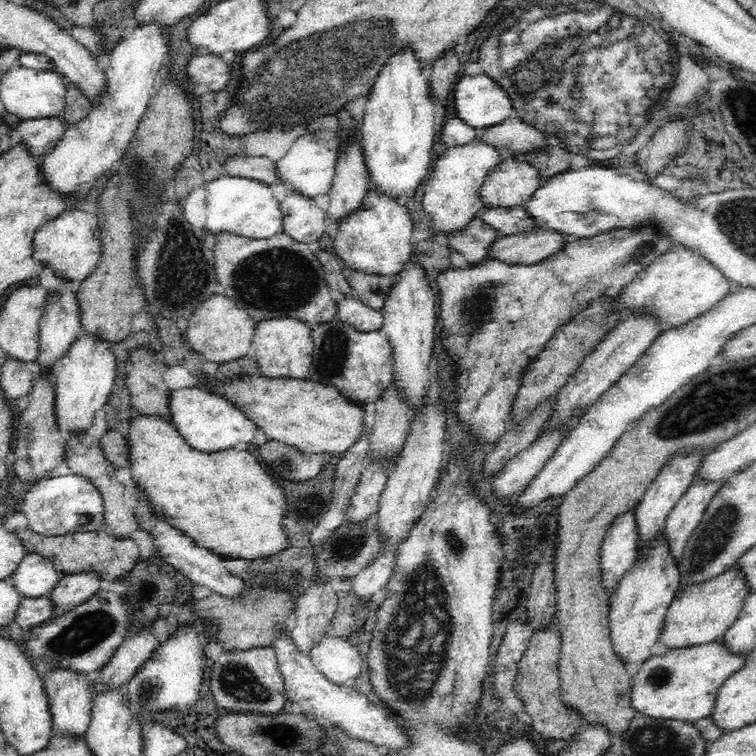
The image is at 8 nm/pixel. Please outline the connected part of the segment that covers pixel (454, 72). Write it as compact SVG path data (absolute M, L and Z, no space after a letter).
M454 46L452 48L448 48L448 51L445 51L440 58L437 58L437 60L431 64L430 70L431 70L431 82L432 82L432 95L436 97L440 104L446 107L448 97L450 96L452 89L452 86L455 86L458 77L458 72L460 69L460 60L458 60L458 54L456 54L456 50L454 49Z

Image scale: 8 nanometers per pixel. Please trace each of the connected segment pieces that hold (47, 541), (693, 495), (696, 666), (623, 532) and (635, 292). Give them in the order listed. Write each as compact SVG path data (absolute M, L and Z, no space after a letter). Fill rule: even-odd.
M30 529L16 531L28 553L34 552L50 560L59 573L74 575L82 572L96 574L100 580L120 581L132 572L134 566L143 559L138 542L133 537L116 538L106 534L104 529L91 532L76 532L61 536L43 536Z
M695 478L670 510L665 530L676 563L680 563L687 541L696 530L696 524L700 524L710 498L722 484L721 480Z
M716 638L706 644L670 648L660 656L652 655L642 663L638 674L632 679L632 708L652 718L675 718L695 722L710 717L724 682L734 672L744 668L746 661L754 653L732 652L723 638Z
M635 507L620 512L608 526L601 545L602 583L608 596L614 592L614 586L621 577L632 568L639 554L638 527Z
M673 244L668 252L659 256L649 264L630 284L627 284L623 293L619 296L619 304L625 308L622 318L628 311L649 310L662 321L664 330L666 328L674 328L704 314L706 310L710 310L714 304L718 304L722 298L732 291L734 283L717 267L714 266L707 258L701 255L701 252L686 246L685 244Z

